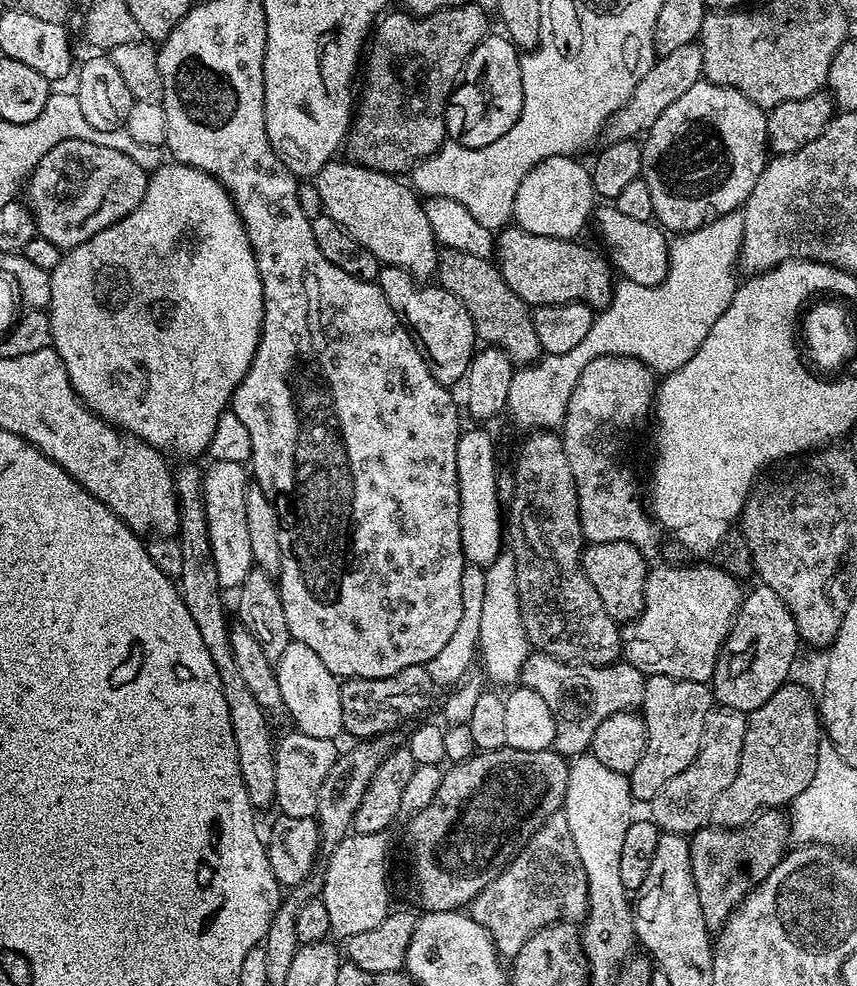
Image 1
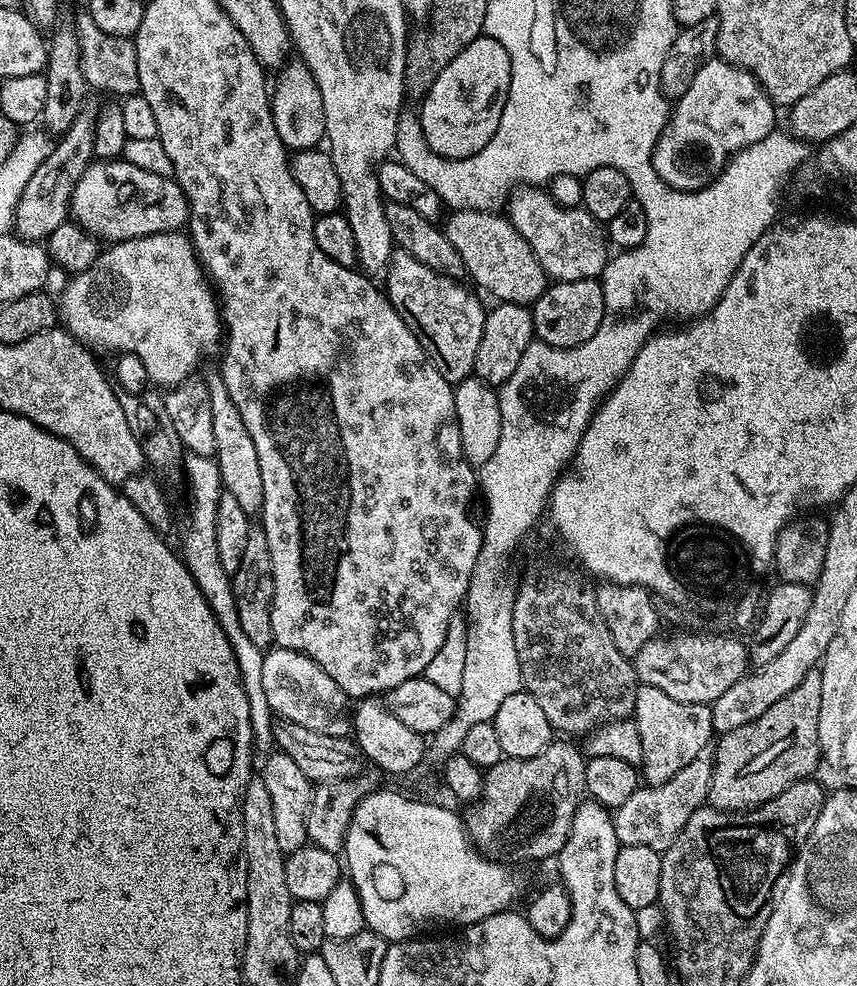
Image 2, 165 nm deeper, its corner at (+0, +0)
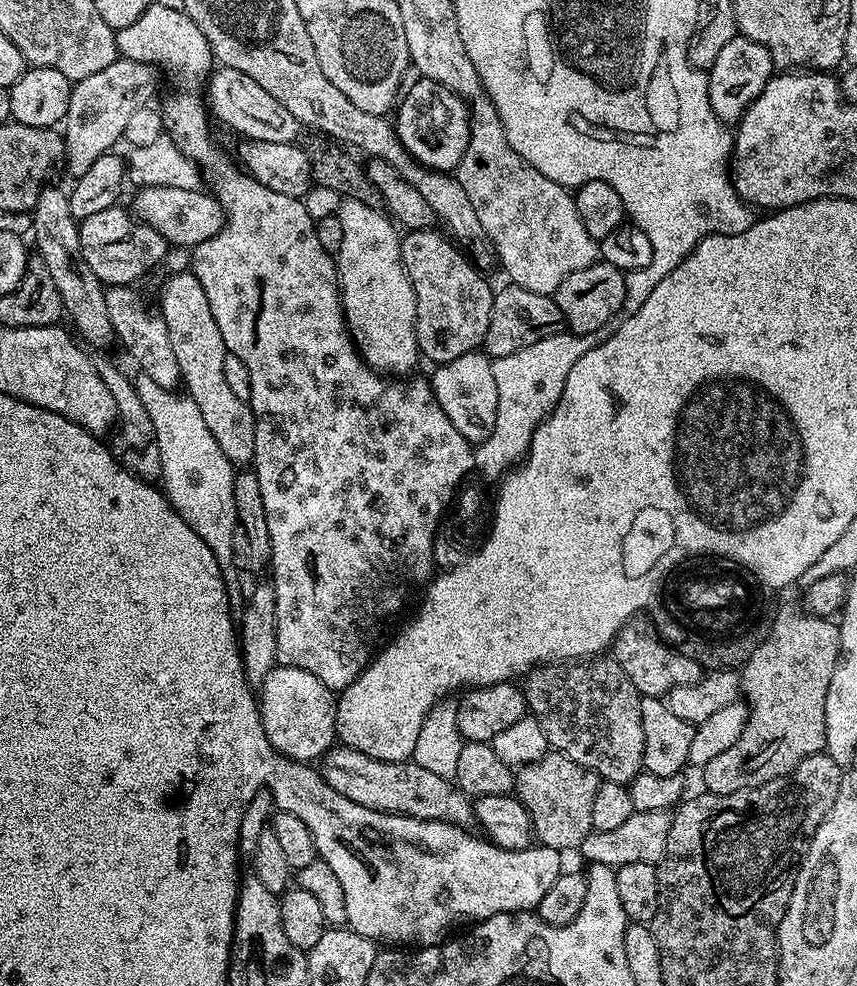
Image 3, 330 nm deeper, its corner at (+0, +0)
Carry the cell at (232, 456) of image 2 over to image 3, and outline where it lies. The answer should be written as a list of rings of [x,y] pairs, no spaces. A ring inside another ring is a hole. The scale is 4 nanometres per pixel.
[[[191,270],[176,272],[164,284],[160,292],[160,308],[158,315],[166,322],[166,334],[170,334],[170,347],[174,350],[174,359],[178,362],[178,370],[186,394],[202,410],[202,419],[210,434],[218,441],[222,454],[234,466],[248,466],[254,458],[254,426],[256,419],[247,399],[232,389],[228,381],[228,364],[230,357],[228,347],[222,342],[222,334],[218,330],[218,322],[214,322],[214,314],[210,314],[210,302],[206,298],[206,290],[202,290],[202,282]]]

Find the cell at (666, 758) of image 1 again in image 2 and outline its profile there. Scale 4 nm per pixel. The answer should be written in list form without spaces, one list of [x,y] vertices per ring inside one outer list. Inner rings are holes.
[[[640,684],[634,698],[634,719],[638,726],[638,738],[642,738],[642,762],[638,766],[645,785],[655,786],[670,782],[682,766],[690,766],[704,747],[714,740],[712,709],[707,704],[678,702],[670,694],[658,690],[658,686]]]

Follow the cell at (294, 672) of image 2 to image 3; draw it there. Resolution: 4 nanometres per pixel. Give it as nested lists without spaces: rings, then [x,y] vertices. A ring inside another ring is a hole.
[[[276,665],[260,685],[258,703],[267,740],[281,755],[300,763],[321,759],[336,742],[336,696],[314,674]]]

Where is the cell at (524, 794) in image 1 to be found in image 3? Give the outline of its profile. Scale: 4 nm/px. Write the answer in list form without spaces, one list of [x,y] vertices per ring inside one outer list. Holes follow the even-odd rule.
[[[552,750],[538,762],[515,773],[514,795],[530,814],[535,839],[564,854],[567,848],[579,849],[580,843],[592,832],[594,794],[598,794],[600,783],[602,781],[595,772]]]

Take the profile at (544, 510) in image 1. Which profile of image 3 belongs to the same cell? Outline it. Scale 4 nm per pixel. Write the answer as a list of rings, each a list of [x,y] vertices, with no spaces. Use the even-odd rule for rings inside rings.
[[[615,658],[541,664],[523,677],[522,687],[528,712],[542,726],[542,734],[546,734],[555,751],[583,764],[601,781],[629,785],[641,772],[644,766],[641,694]]]

